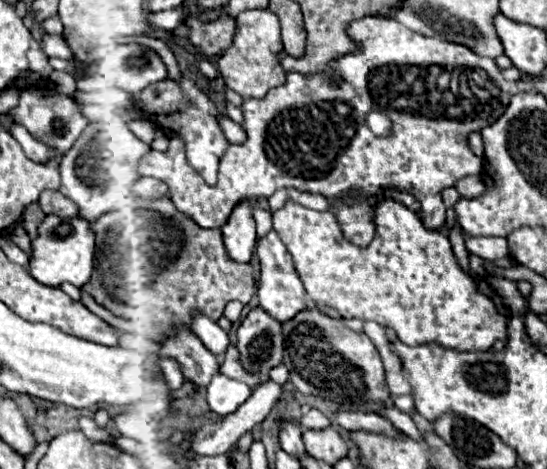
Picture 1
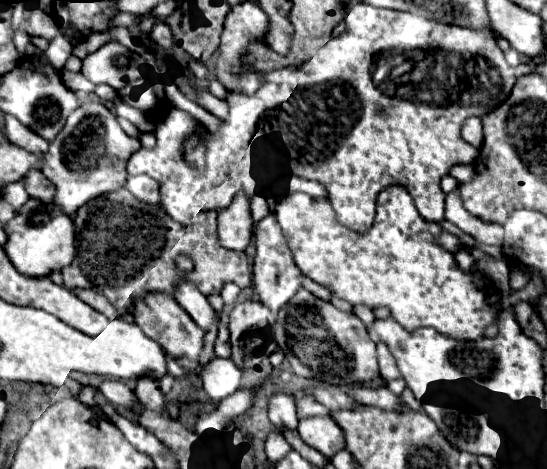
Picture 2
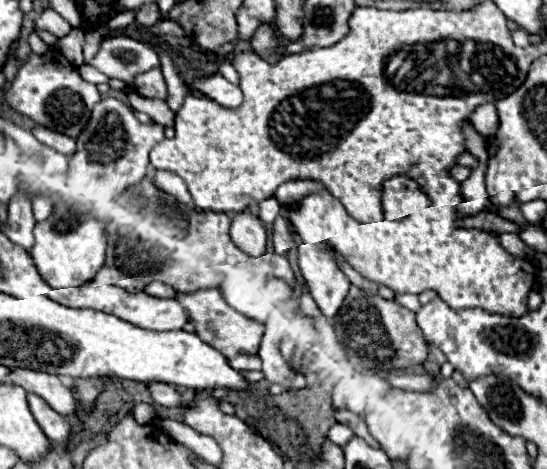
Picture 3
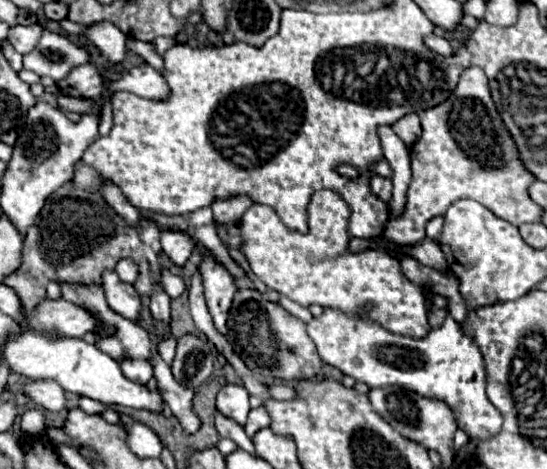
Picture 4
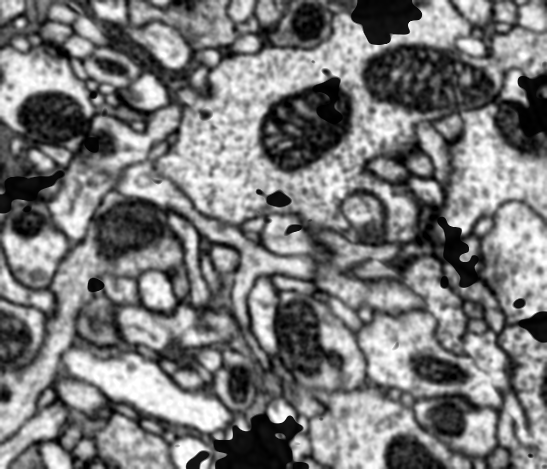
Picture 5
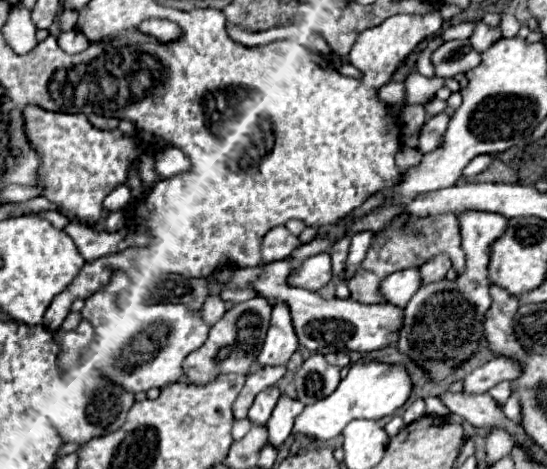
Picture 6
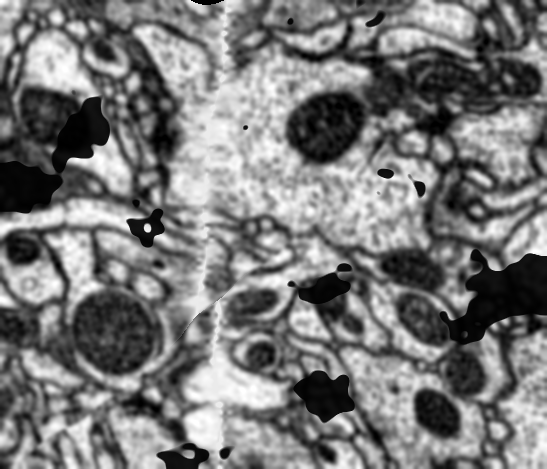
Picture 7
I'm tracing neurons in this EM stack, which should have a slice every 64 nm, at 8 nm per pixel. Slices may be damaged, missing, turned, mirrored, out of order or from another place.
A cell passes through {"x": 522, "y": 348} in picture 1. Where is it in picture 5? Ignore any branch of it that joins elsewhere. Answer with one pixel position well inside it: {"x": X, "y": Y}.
{"x": 402, "y": 352}

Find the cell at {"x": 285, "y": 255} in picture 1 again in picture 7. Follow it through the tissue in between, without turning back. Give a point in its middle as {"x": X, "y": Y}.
{"x": 304, "y": 317}

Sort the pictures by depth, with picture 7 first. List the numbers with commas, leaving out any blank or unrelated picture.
7, 6, 5, 4, 3, 2, 1

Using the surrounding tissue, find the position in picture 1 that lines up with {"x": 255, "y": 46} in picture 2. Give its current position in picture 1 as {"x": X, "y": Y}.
{"x": 264, "y": 45}

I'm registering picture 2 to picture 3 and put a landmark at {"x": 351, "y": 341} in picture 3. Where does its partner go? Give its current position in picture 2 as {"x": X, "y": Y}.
{"x": 294, "y": 344}

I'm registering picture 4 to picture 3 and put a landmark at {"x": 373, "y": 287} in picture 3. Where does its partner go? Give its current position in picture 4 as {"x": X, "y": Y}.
{"x": 266, "y": 293}

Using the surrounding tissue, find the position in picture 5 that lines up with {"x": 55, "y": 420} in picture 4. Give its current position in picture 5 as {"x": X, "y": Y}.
{"x": 100, "y": 428}

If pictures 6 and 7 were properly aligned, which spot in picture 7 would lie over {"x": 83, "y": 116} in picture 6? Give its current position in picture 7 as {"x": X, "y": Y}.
{"x": 506, "y": 104}

